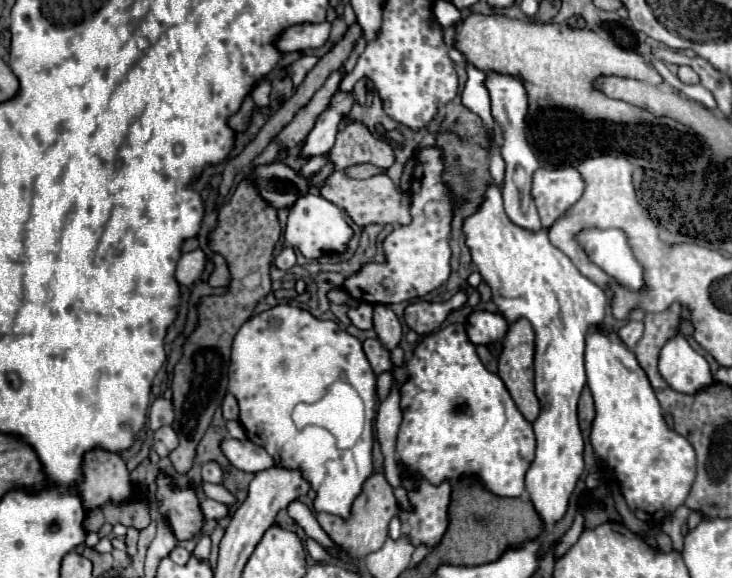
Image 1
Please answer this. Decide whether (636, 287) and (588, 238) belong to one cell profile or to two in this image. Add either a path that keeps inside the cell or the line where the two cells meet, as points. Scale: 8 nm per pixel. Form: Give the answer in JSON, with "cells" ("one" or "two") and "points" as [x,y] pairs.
{"cells":"one","points":[[613,256]]}

